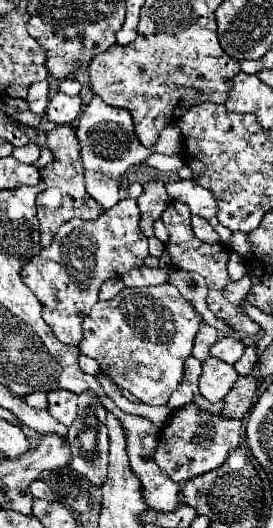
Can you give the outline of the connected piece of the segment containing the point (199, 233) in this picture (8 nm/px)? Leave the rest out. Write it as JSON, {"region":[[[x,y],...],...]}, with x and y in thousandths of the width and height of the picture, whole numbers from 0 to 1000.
{"region":[[[703,407],[703,434],[711,434],[711,445],[733,456],[747,456],[747,460],[806,460],[799,441],[777,434],[762,415],[747,415],[733,407]]]}

